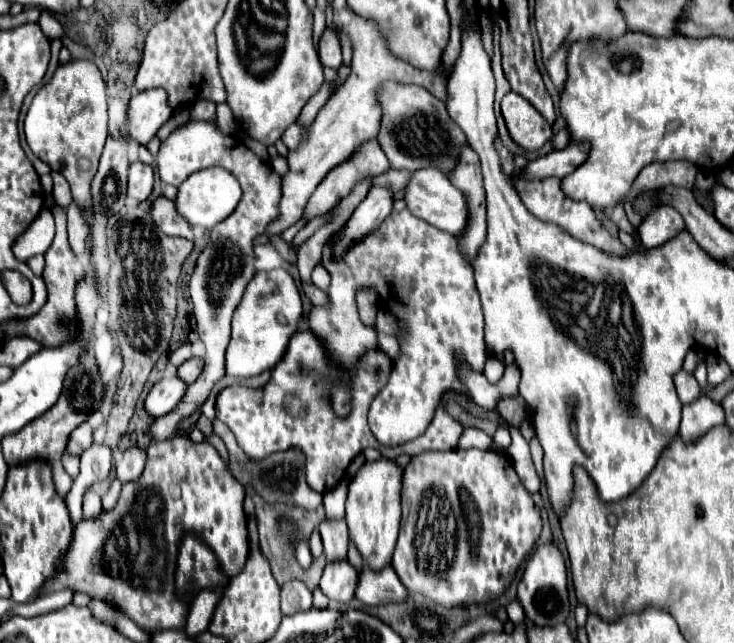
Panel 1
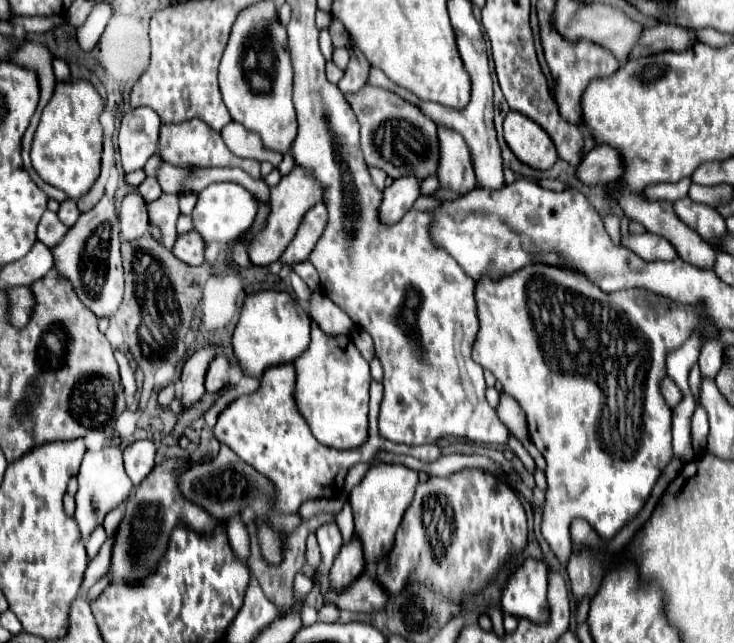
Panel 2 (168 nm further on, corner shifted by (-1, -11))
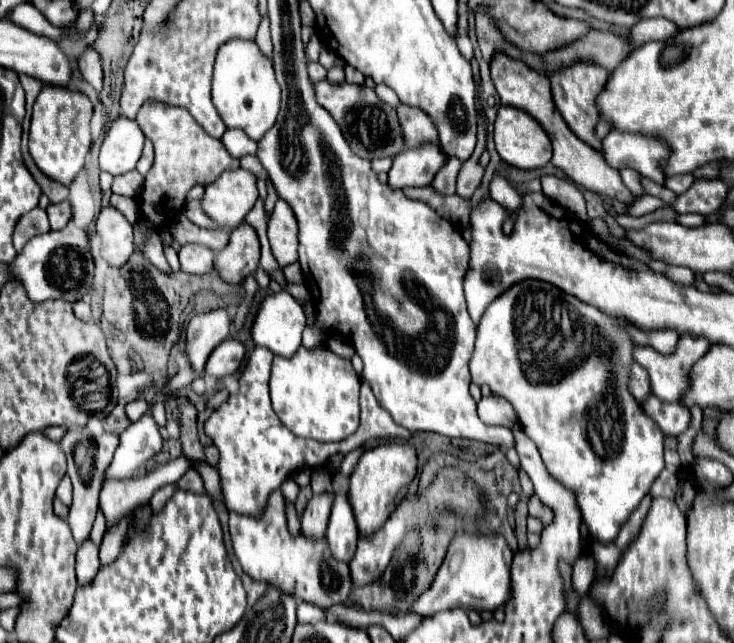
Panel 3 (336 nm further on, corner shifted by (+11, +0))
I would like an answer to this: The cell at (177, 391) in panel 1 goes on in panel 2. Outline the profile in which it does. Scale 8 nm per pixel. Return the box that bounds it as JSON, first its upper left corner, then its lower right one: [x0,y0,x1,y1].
[180,347,216,409]

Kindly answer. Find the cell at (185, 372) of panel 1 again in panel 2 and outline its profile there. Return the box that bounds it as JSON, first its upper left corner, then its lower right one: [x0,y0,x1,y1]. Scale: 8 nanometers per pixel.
[204,355,228,393]

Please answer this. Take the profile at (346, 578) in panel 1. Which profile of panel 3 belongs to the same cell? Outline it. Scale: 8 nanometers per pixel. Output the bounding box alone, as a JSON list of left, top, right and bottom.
[326,492,358,562]

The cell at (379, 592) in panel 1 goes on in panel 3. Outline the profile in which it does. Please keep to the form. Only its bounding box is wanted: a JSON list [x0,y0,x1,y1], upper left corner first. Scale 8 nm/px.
[230,490,352,610]

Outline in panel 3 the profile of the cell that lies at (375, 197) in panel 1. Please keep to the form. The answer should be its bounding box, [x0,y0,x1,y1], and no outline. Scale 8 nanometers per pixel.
[390,144,446,188]

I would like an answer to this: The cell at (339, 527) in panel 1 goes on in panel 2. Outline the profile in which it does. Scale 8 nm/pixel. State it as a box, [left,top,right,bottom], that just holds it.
[316,523,342,573]

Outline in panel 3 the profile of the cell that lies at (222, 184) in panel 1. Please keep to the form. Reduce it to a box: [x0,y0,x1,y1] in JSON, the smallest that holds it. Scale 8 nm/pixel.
[202,170,258,230]

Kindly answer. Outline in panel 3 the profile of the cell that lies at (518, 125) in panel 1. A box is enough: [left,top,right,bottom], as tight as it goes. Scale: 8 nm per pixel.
[494,106,552,170]

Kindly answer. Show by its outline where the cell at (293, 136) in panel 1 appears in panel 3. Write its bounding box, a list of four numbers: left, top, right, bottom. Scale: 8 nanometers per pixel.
[222,130,258,158]

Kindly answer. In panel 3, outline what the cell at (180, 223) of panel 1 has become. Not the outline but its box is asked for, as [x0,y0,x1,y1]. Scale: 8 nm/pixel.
[180,244,214,274]

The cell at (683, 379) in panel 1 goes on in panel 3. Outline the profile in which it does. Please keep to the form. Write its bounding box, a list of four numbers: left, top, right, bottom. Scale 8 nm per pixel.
[628,364,650,402]

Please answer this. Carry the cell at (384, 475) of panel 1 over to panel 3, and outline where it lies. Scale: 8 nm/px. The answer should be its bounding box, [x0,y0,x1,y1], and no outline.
[348,442,418,536]

